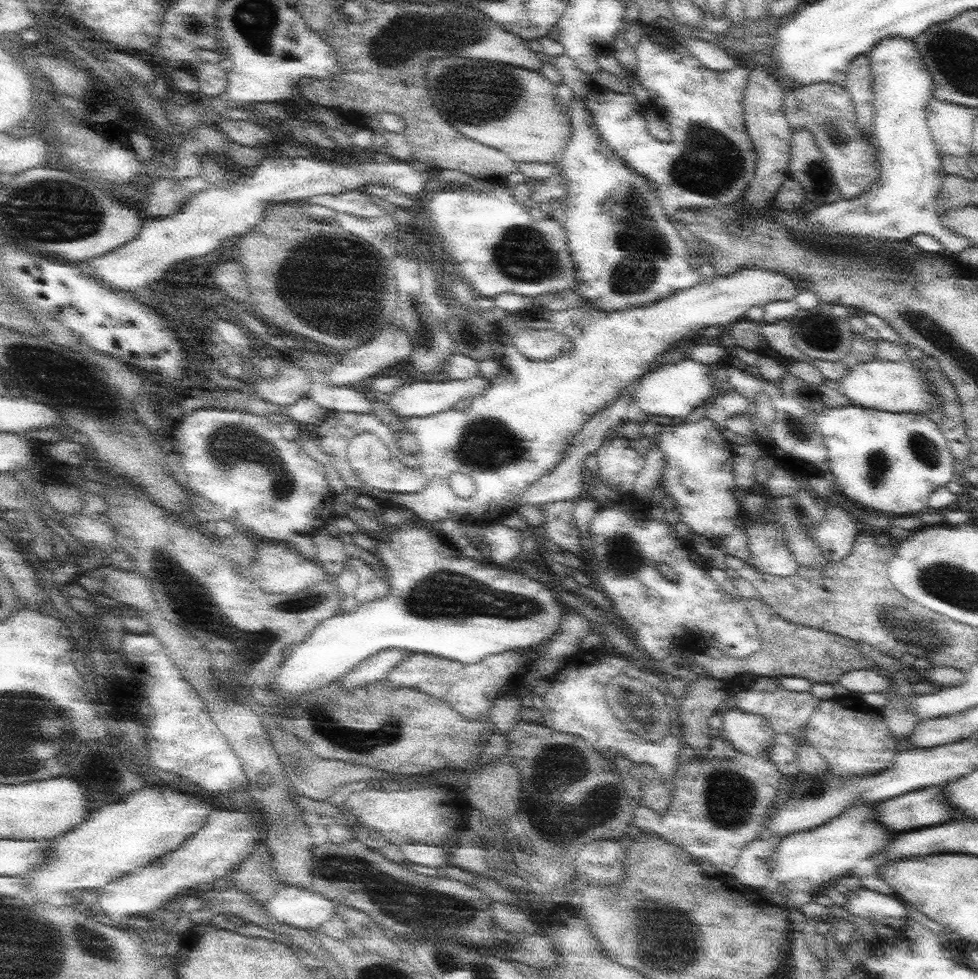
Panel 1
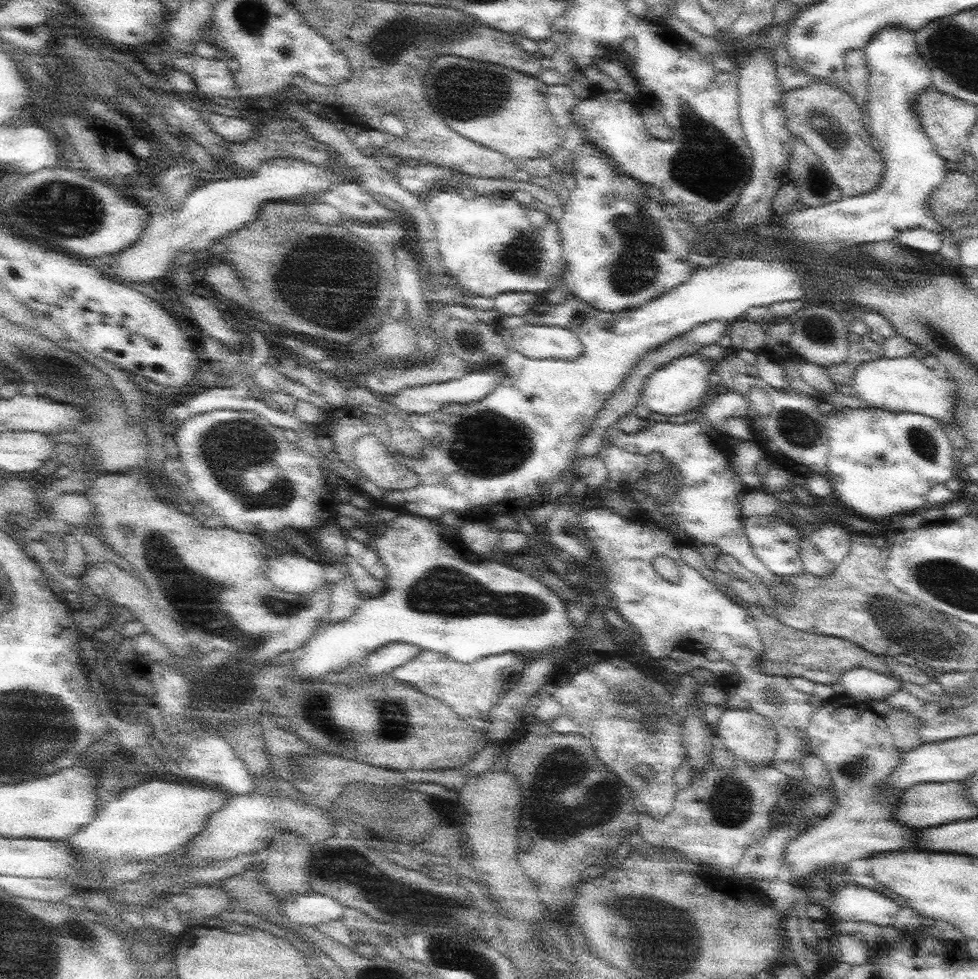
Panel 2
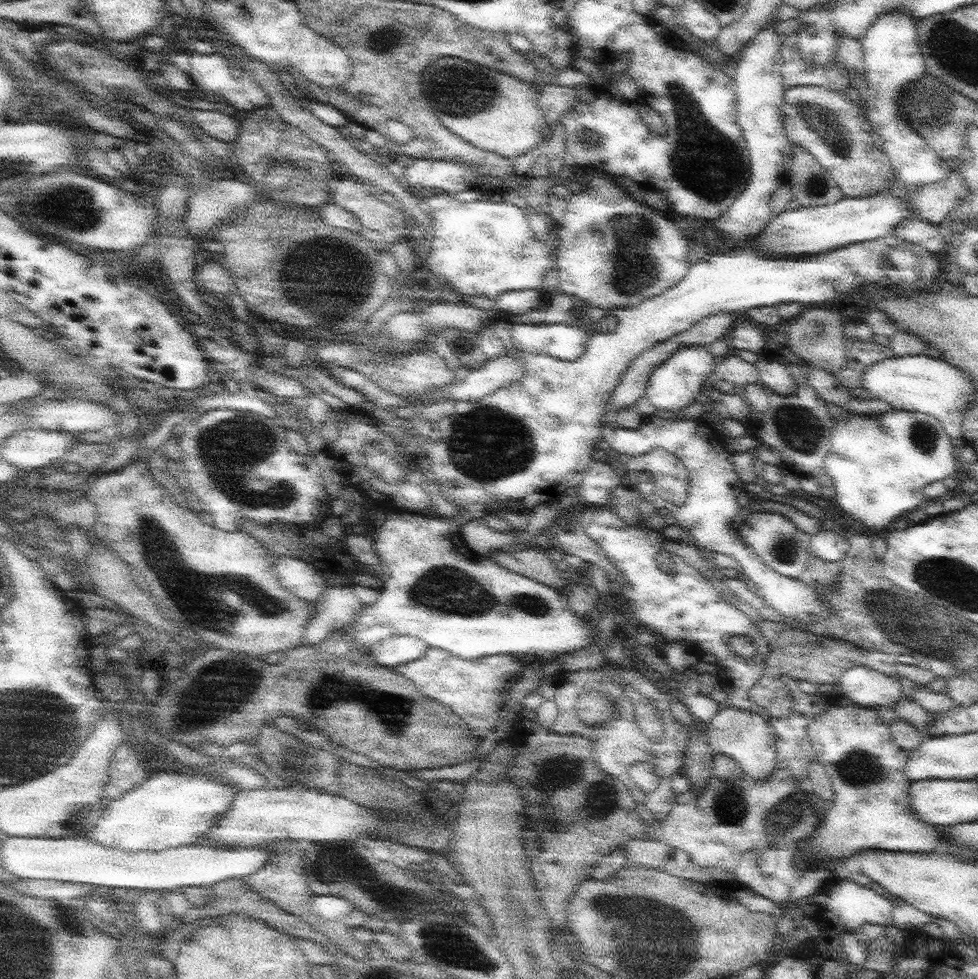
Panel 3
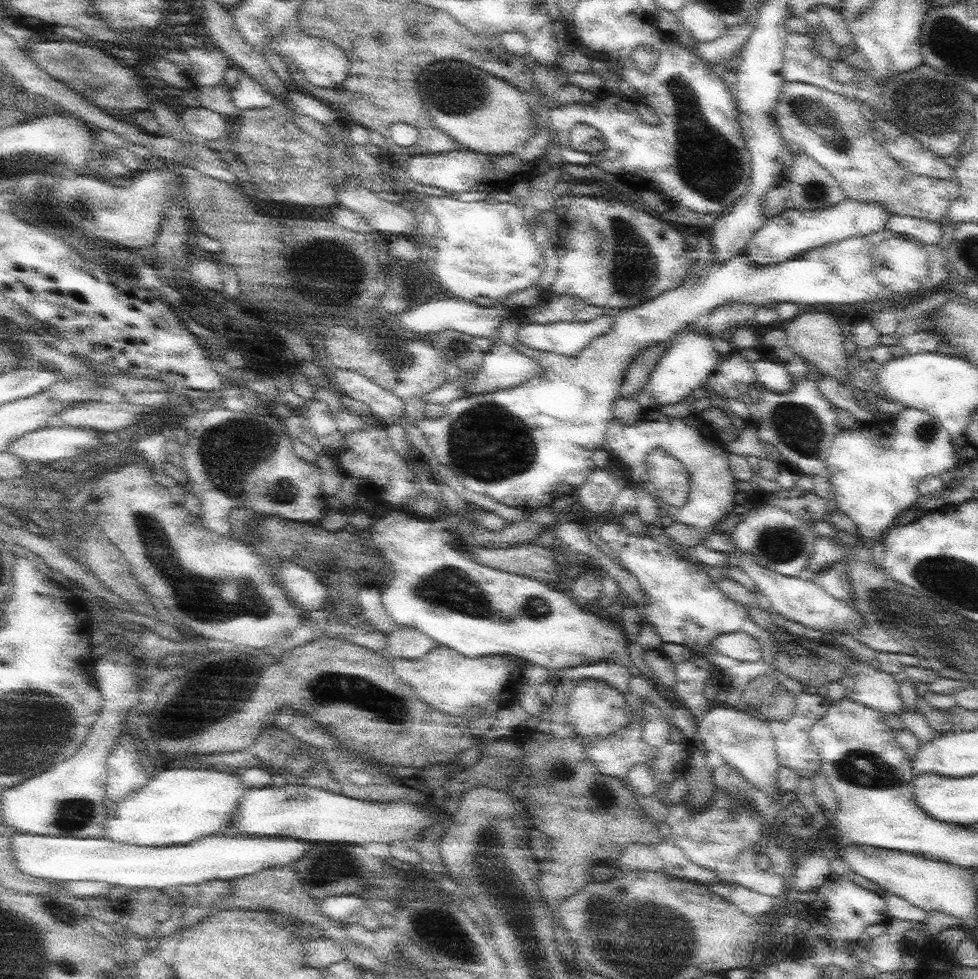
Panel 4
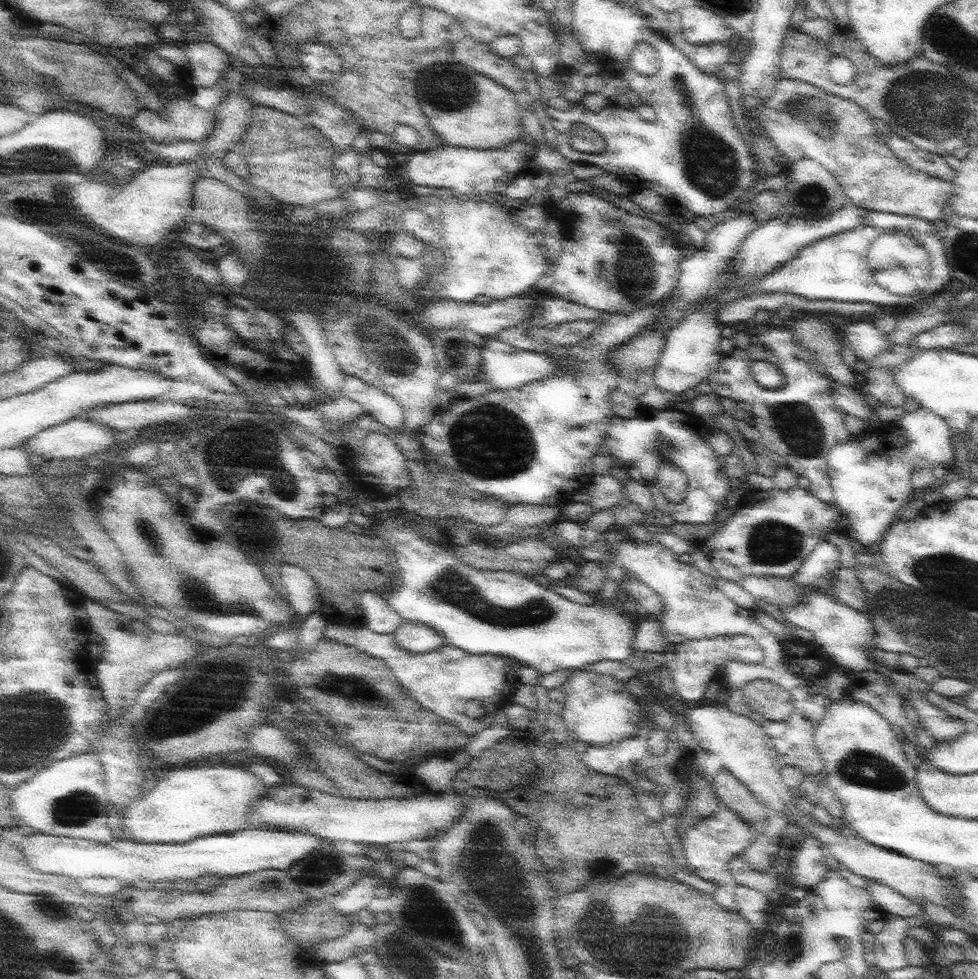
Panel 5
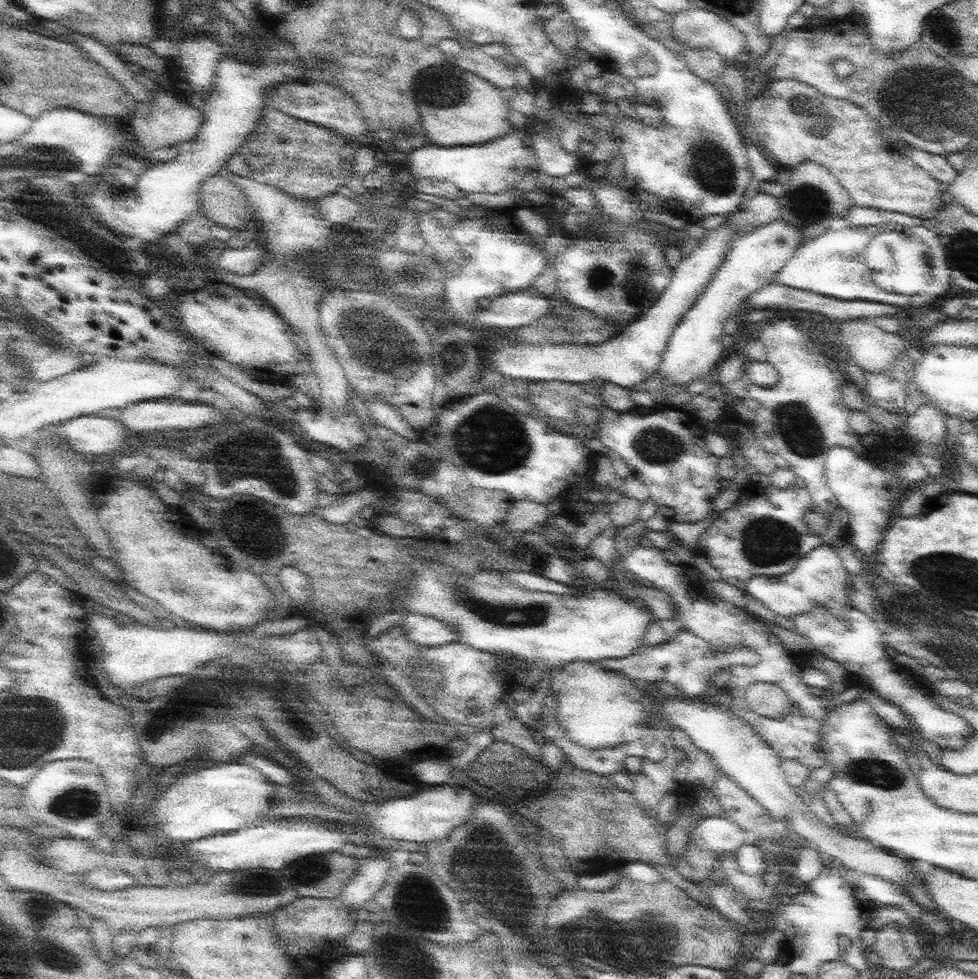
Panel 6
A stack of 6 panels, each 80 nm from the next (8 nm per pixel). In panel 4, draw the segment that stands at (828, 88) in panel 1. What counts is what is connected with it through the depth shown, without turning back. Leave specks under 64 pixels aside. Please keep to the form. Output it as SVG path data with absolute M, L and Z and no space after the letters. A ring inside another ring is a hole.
M788 82L782 89L773 117L780 127L782 138L788 145L792 155L806 154L814 158L838 181L848 199L860 202L877 202L885 206L891 214L914 218L923 218L930 222L945 222L950 205L958 198L960 183L954 174L948 179L915 176L907 172L886 150L885 145L874 138L876 131L873 121L866 120L860 112L860 106L853 99L836 94L828 89L820 88L807 82Z

